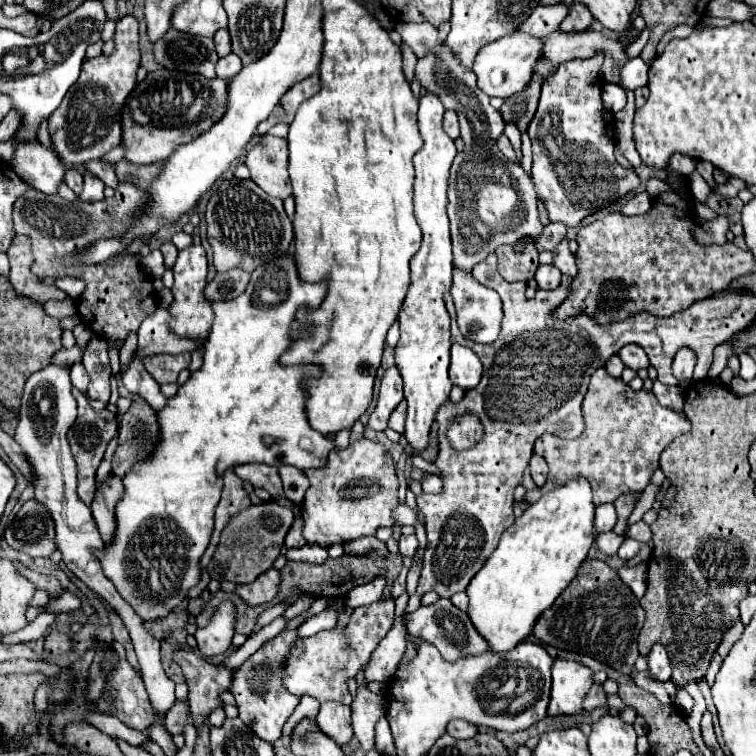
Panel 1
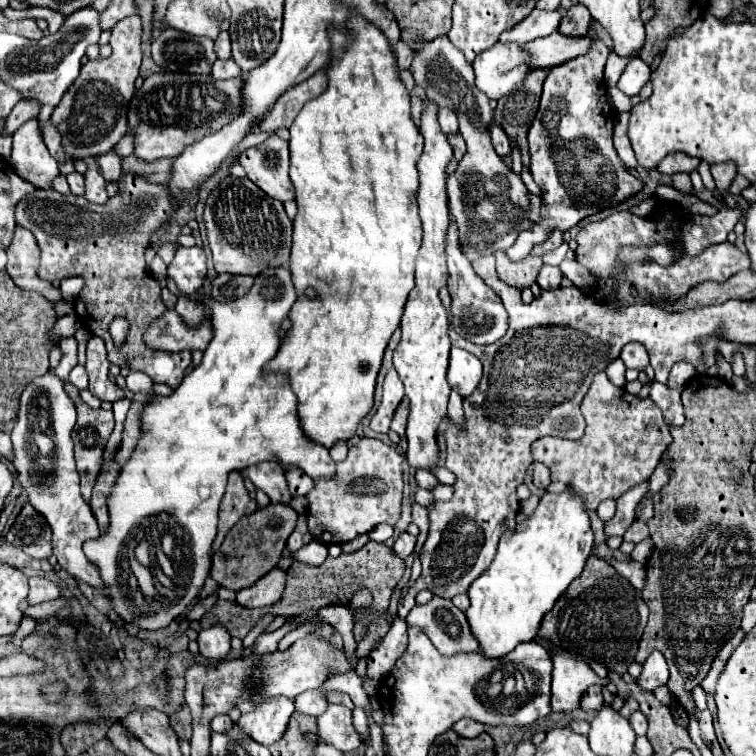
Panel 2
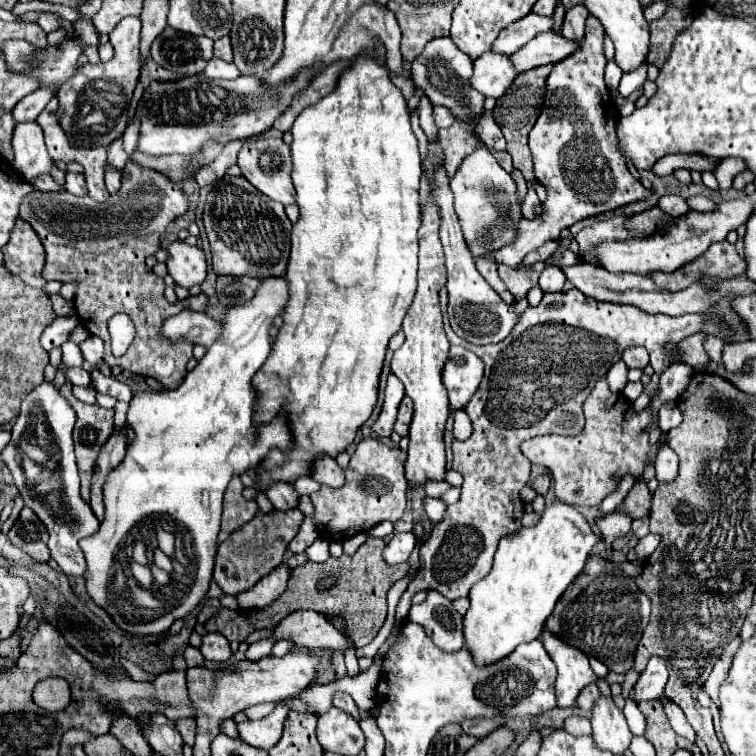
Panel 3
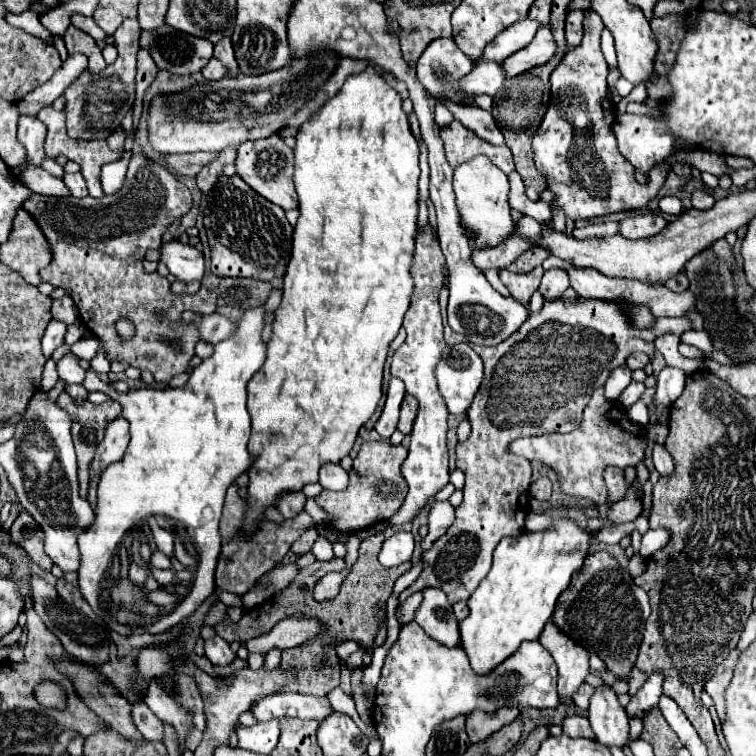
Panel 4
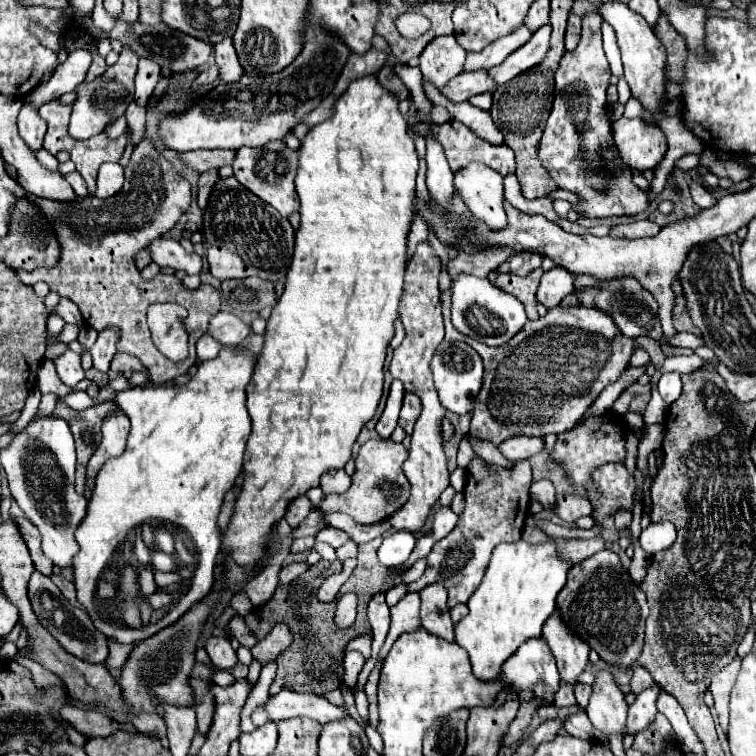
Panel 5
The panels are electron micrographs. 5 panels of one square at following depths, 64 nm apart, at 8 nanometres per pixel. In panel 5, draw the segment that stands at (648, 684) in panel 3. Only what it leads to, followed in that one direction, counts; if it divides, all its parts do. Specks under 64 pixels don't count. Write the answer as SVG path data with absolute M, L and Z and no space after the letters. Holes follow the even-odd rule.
M658 686L646 688L636 696L636 702L628 710L628 720L624 726L624 734L638 734L640 730L648 728L656 718L656 698L658 698Z

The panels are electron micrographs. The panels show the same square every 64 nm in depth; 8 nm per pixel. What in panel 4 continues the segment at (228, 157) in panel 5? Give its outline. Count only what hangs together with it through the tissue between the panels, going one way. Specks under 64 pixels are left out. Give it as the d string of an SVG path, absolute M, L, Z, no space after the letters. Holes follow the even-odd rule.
M192 152L192 154L170 154L168 164L182 176L196 176L200 168L218 158L218 152Z

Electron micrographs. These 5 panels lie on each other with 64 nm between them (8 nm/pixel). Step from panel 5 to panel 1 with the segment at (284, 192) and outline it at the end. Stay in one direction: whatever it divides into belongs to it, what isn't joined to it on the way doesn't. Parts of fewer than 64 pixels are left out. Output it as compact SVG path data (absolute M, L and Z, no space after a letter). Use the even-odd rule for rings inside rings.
M262 136L260 142L246 150L244 164L250 170L250 178L270 196L288 198L292 186L288 178L288 144L278 136Z

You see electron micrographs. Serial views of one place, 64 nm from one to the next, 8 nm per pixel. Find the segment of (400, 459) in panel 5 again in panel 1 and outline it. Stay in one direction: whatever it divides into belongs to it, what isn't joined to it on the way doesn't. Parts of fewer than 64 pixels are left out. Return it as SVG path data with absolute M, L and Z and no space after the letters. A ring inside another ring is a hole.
M362 438L346 450L330 452L326 468L308 470L310 488L304 496L304 538L310 544L332 546L360 536L374 536L380 526L394 526L392 510L398 506L398 476L392 454L380 442Z

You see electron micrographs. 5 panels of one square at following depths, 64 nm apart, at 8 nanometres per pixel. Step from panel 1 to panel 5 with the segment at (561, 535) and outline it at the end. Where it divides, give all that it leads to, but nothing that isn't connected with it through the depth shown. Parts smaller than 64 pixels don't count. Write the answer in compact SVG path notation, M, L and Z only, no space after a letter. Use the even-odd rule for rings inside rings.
M524 540L518 544L500 544L492 552L492 560L486 568L486 574L476 588L476 592L468 600L468 616L462 618L454 628L454 640L460 644L472 662L472 672L478 680L496 680L502 674L502 664L530 638L542 636L542 624L548 620L548 616L556 608L556 596L566 584L570 564L560 560L556 554L556 540L550 540L546 544L530 546Z

